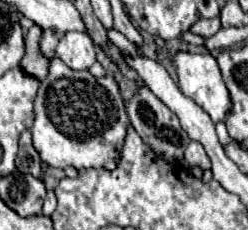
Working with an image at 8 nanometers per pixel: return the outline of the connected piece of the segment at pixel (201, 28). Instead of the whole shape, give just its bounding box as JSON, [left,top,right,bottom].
[189,17,221,37]

